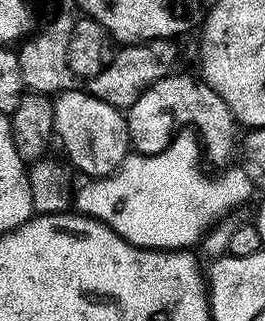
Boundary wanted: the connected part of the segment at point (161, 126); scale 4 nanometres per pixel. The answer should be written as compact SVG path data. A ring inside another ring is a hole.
M171 74L158 80L125 113L130 142L135 153L151 156L162 152L174 140L183 128L193 128L204 145L204 156L217 166L227 163L236 141L240 136L240 125L235 120L228 102L212 90L205 80L194 76ZM235 139L235 142L234 142Z

